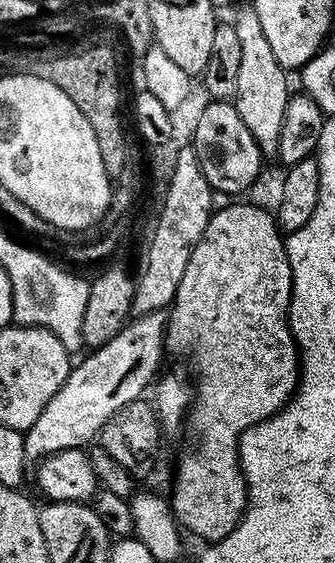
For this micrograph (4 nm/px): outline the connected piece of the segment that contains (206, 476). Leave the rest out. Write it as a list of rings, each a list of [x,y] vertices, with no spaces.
[[[228,207],[225,211],[217,210],[208,223],[204,240],[192,250],[190,265],[186,269],[186,277],[182,277],[181,294],[170,308],[170,318],[166,332],[166,351],[169,356],[175,351],[196,351],[196,359],[200,359],[200,407],[196,407],[196,419],[192,419],[192,451],[182,451],[180,472],[176,475],[176,496],[171,496],[173,512],[185,528],[188,527],[200,539],[208,539],[209,544],[221,543],[235,529],[248,506],[248,483],[244,472],[240,470],[240,439],[251,427],[256,427],[266,419],[271,419],[279,409],[291,402],[299,387],[300,355],[290,330],[290,315],[284,311],[284,303],[292,305],[292,288],[288,281],[292,278],[292,266],[288,260],[288,249],[285,236],[282,234],[277,220],[272,219],[260,207]]]

